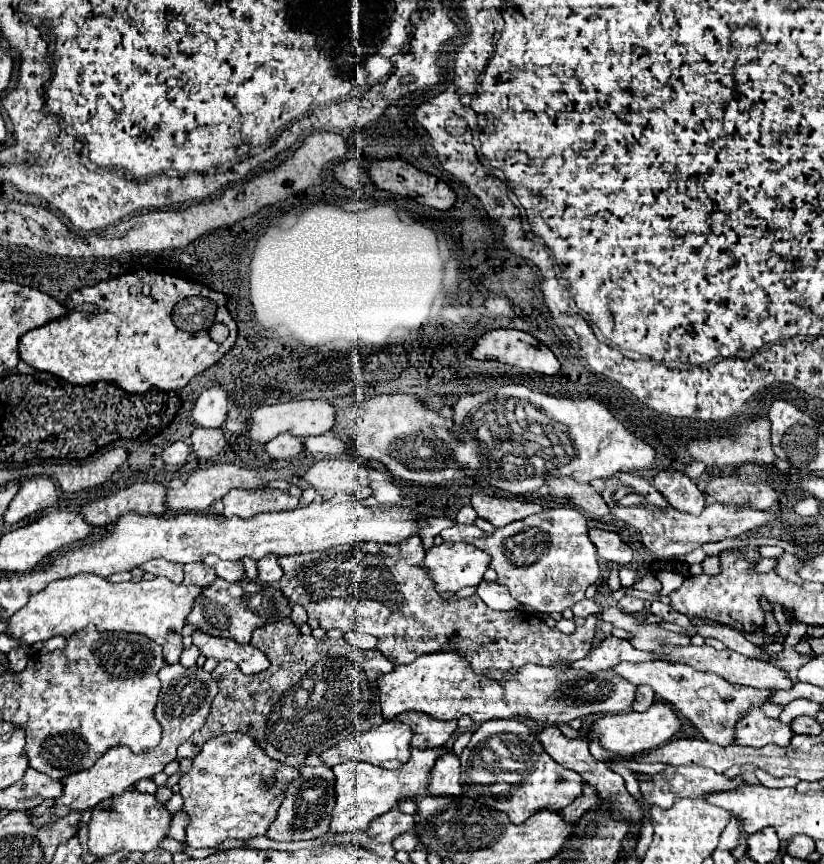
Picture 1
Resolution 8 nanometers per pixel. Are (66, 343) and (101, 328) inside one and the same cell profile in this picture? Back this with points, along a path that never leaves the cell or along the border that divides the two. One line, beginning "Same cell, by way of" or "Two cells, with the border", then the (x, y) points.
Same cell, by way of (74, 331)

